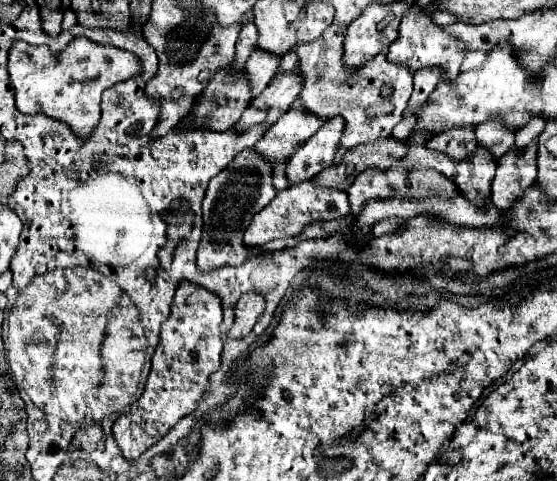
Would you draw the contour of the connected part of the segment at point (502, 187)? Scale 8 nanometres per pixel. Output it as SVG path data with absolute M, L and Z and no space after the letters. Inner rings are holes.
M537 140L525 150L511 148L497 160L497 174L491 186L491 202L499 210L511 208L511 204L523 196L537 178Z

